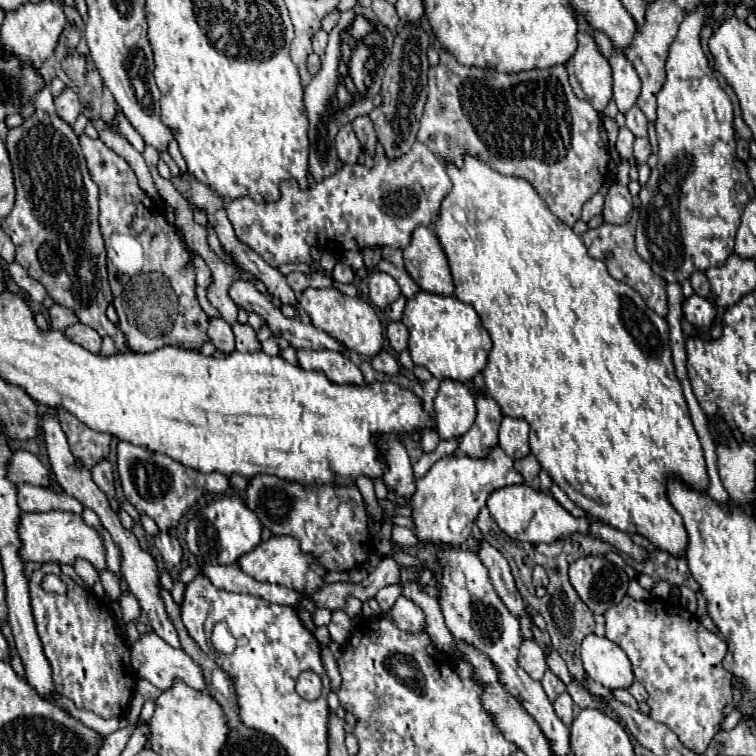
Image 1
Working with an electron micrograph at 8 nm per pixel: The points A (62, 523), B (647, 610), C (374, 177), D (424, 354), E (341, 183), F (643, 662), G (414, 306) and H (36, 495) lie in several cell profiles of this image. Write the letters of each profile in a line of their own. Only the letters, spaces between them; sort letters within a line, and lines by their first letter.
A
B F
C E
D G
H

